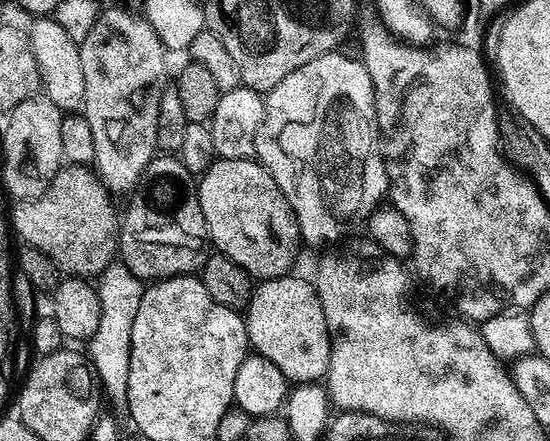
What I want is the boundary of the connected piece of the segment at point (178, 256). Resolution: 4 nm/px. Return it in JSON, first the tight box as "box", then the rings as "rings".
{"box":[117,154,209,282],"rings":[[[159,154],[149,162],[141,174],[135,191],[130,193],[127,213],[122,213],[117,228],[117,256],[128,270],[144,282],[168,280],[171,276],[190,276],[198,273],[209,255],[209,237],[205,226],[205,214],[201,214],[199,193],[193,173],[174,155]]]}

